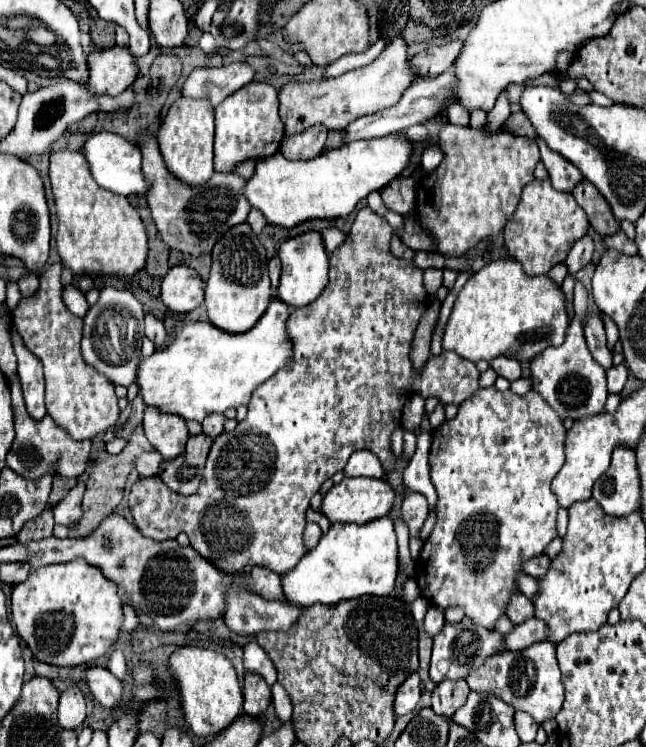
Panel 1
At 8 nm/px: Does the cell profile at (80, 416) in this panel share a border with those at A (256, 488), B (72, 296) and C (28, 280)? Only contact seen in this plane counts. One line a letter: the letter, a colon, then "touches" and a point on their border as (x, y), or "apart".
A: apart
B: touches (67, 306)
C: touches (37, 288)

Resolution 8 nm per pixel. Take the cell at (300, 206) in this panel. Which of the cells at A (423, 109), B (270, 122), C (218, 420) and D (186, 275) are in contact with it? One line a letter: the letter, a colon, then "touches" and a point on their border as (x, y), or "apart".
A: touches (370, 137)
B: touches (267, 157)
C: apart
D: apart

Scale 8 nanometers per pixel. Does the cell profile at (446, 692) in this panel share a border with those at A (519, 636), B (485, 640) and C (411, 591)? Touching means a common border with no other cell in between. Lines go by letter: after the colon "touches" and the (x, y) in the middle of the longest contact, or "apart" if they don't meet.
A: apart
B: touches (450, 679)
C: apart

